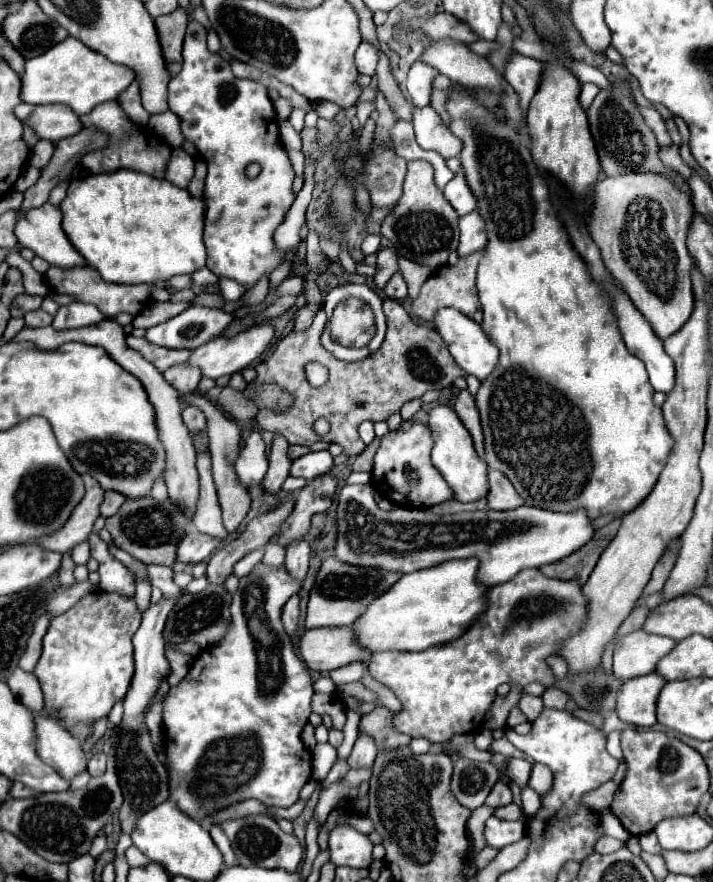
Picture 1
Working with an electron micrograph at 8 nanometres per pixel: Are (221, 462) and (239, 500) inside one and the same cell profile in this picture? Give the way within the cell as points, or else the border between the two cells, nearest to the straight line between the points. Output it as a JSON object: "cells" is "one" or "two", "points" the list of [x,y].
{"cells":"one","points":[[229,481]]}

